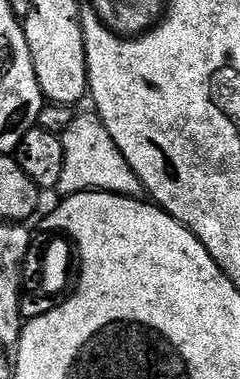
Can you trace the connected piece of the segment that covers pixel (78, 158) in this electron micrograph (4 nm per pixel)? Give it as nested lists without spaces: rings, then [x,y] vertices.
[[[79,115],[65,132],[61,133],[64,148],[64,166],[61,191],[66,196],[74,196],[78,192],[111,192],[117,196],[143,195],[144,189],[140,178],[128,164],[128,158],[120,152],[112,134],[102,125],[97,115]]]

